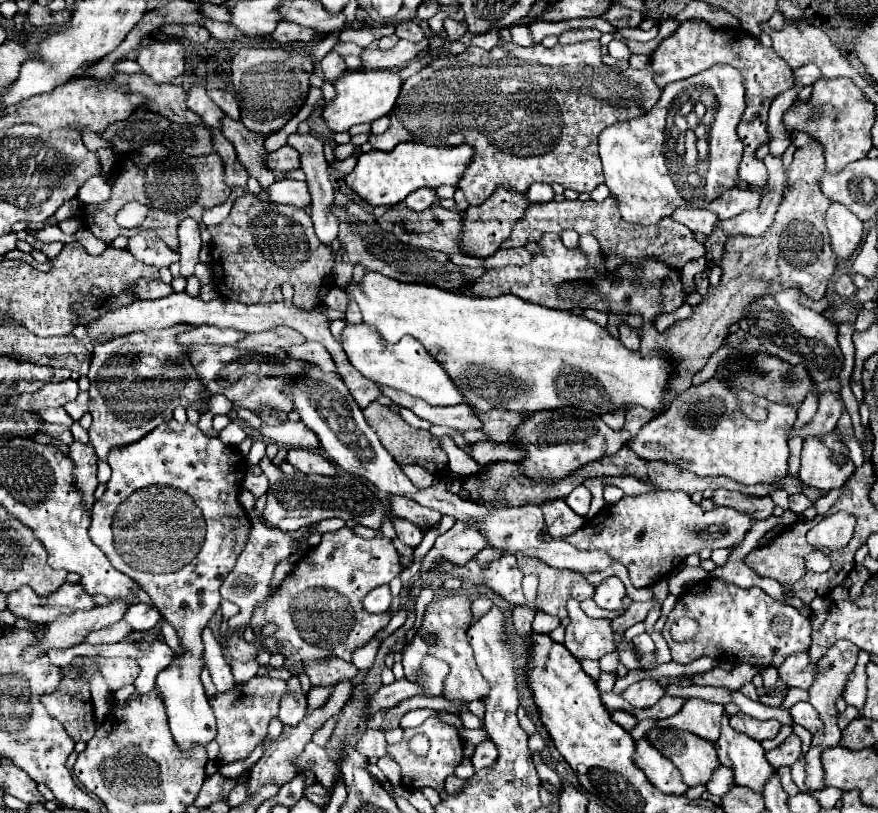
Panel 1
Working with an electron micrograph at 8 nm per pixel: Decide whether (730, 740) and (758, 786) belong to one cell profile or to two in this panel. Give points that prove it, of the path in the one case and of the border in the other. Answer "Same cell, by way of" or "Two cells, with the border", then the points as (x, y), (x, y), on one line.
Same cell, by way of (749, 759)

